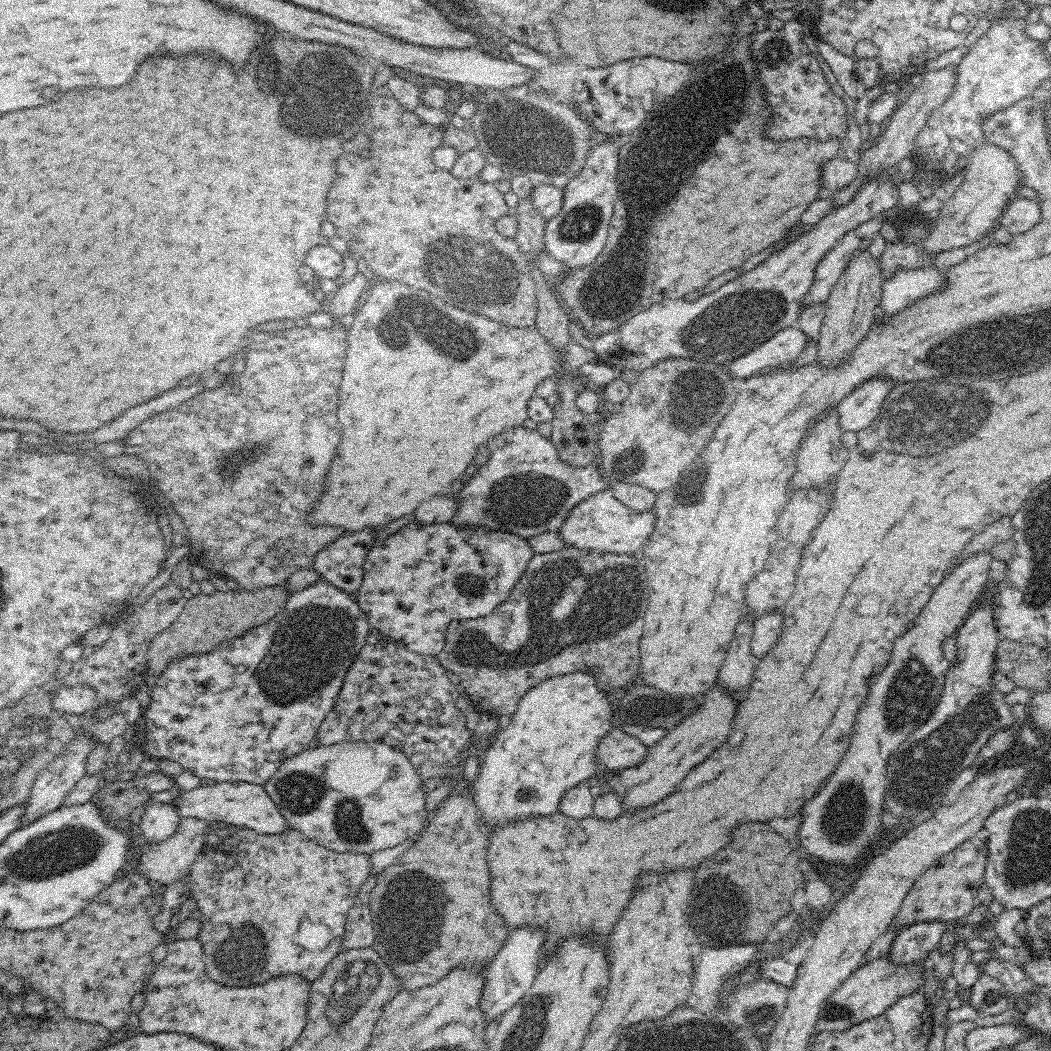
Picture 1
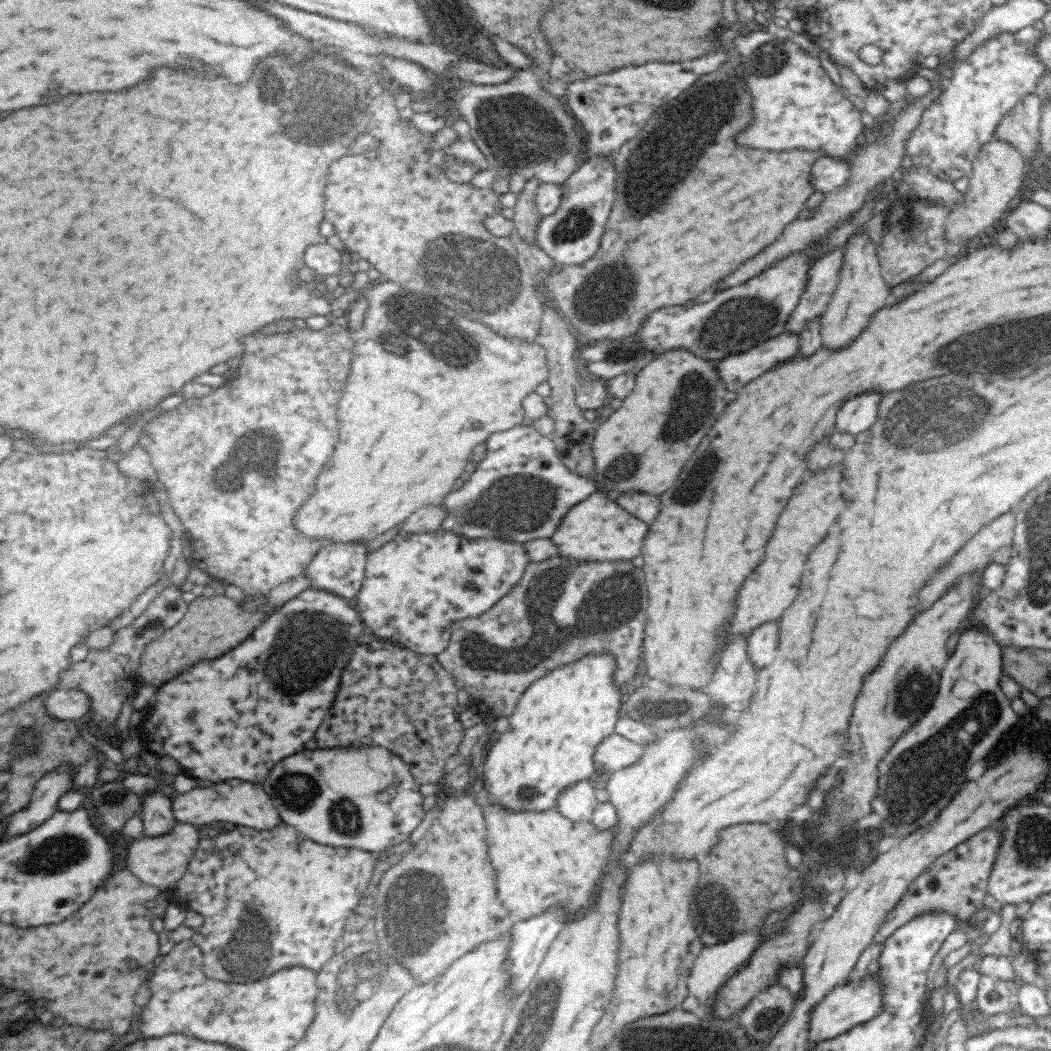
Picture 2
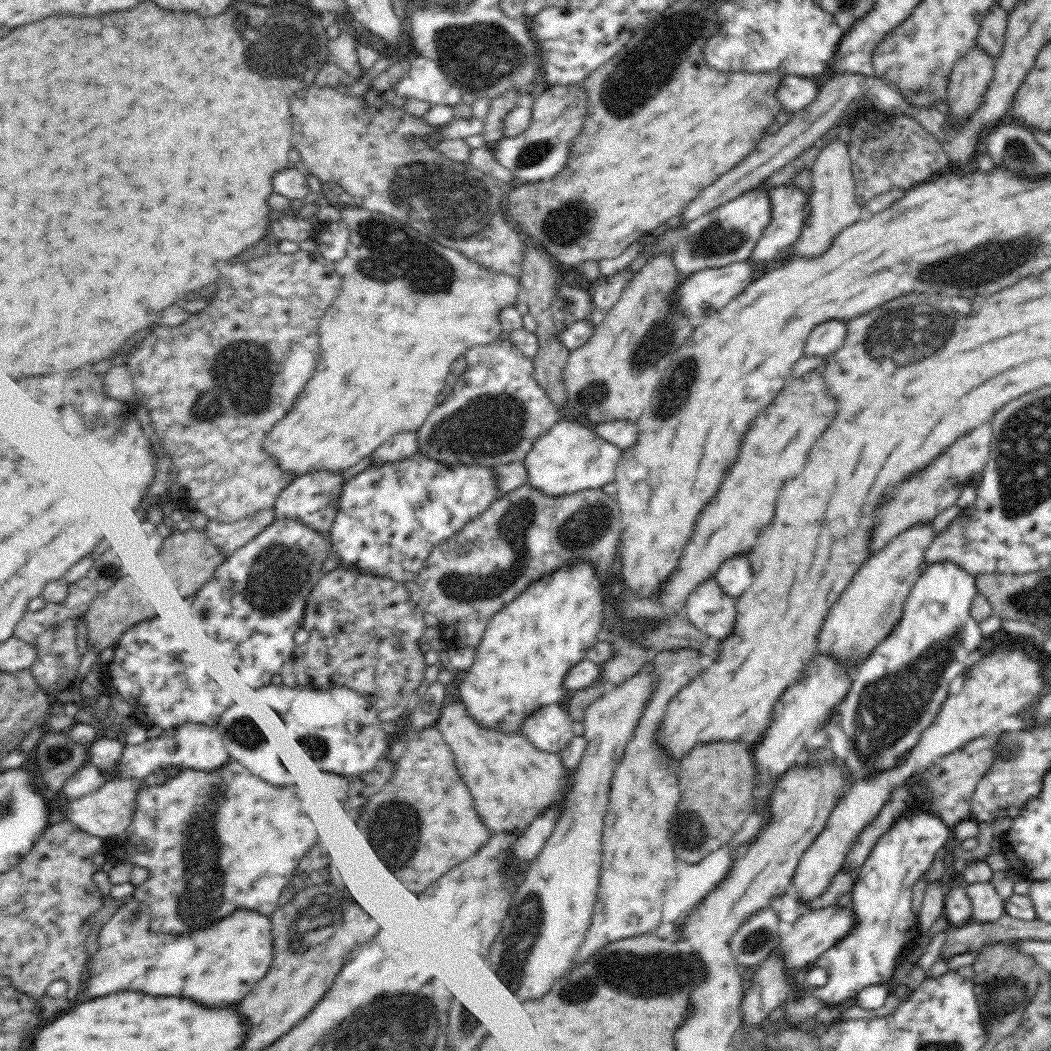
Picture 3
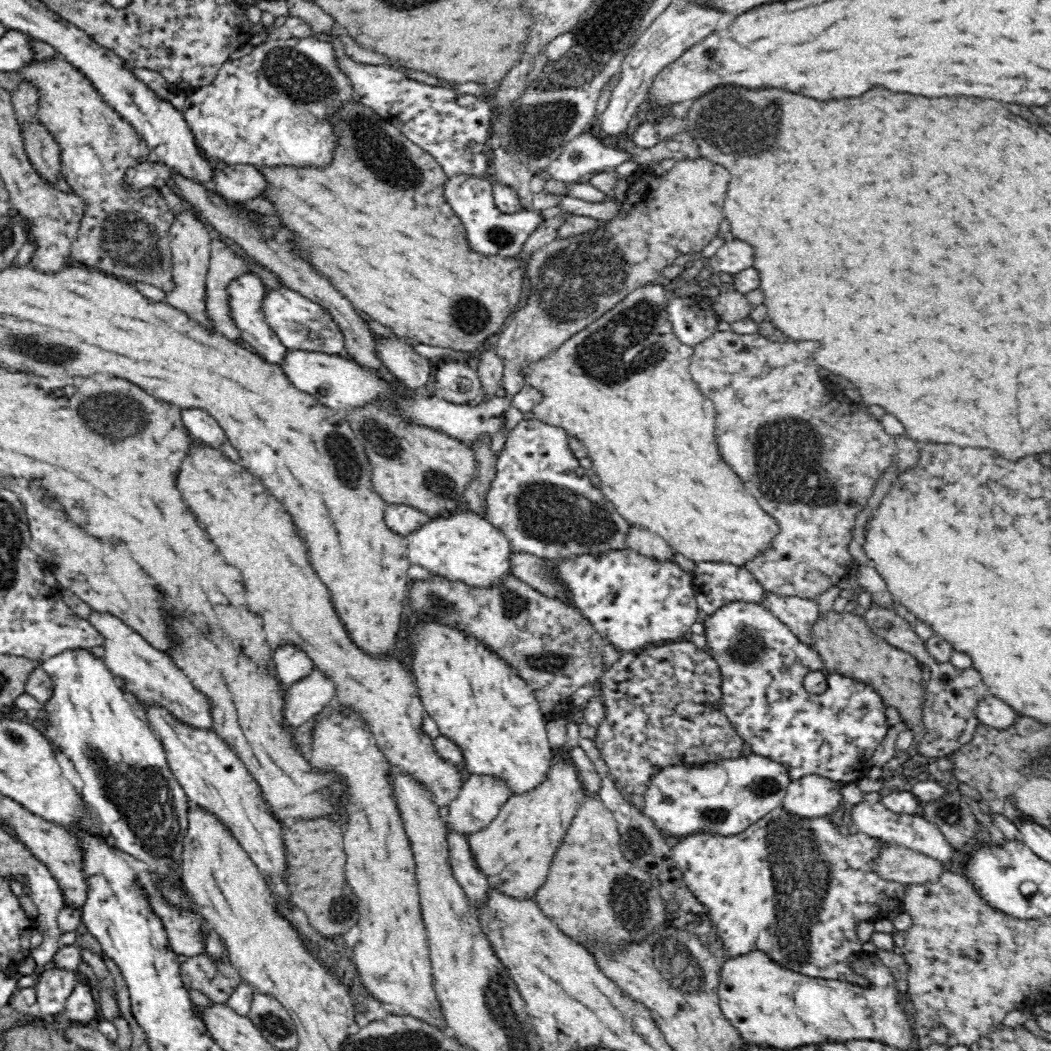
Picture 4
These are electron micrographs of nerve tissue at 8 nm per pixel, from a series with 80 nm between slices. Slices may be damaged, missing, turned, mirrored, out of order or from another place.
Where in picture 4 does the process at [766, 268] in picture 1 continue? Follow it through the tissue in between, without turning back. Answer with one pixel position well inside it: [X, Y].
[302, 326]

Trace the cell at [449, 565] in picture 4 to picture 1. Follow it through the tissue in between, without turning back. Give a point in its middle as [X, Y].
[602, 524]

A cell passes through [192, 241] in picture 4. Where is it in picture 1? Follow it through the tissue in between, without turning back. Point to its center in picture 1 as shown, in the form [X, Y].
[849, 314]

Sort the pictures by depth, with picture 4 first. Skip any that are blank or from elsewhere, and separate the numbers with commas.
4, 3, 2, 1

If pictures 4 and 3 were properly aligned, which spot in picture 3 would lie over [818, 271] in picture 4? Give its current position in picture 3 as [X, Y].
[207, 194]

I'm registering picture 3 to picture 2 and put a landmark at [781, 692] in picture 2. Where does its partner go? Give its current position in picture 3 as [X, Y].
[755, 613]

